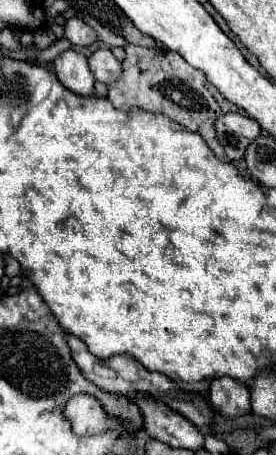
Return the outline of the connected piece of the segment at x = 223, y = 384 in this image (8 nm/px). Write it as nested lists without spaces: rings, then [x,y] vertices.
[[[220,376],[210,384],[210,402],[224,416],[242,416],[250,410],[250,390],[230,376]]]

